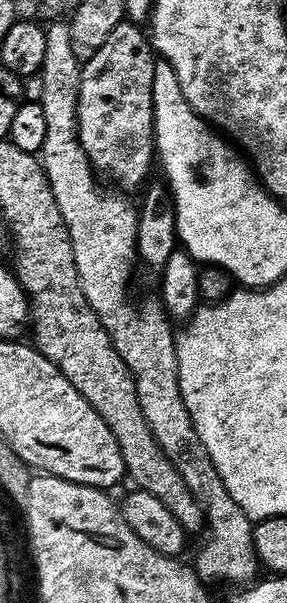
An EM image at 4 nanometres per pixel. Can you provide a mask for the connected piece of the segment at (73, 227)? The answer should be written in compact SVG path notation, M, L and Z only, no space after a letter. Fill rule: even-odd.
M67 21L49 22L52 23L46 26L46 56L42 59L40 69L42 100L39 104L46 116L42 165L54 192L58 212L62 212L62 220L68 225L82 296L86 296L86 304L94 308L94 316L98 316L102 328L106 328L118 356L122 356L126 368L130 368L138 404L142 408L142 416L146 416L146 424L150 424L150 432L154 432L154 440L158 440L170 464L178 468L178 476L186 480L186 488L194 492L194 500L198 500L202 508L206 533L194 561L196 575L201 580L225 578L228 582L240 582L236 584L251 584L257 581L262 570L260 557L254 548L253 519L248 518L246 512L234 504L234 496L226 492L226 484L222 484L218 470L210 460L210 452L206 452L206 444L198 440L190 412L186 412L186 404L178 388L173 319L164 311L163 302L153 300L135 306L128 295L132 273L138 267L138 210L123 198L123 193L111 194L96 183L97 171L76 135L76 105L82 63L74 56L74 48L70 48Z

